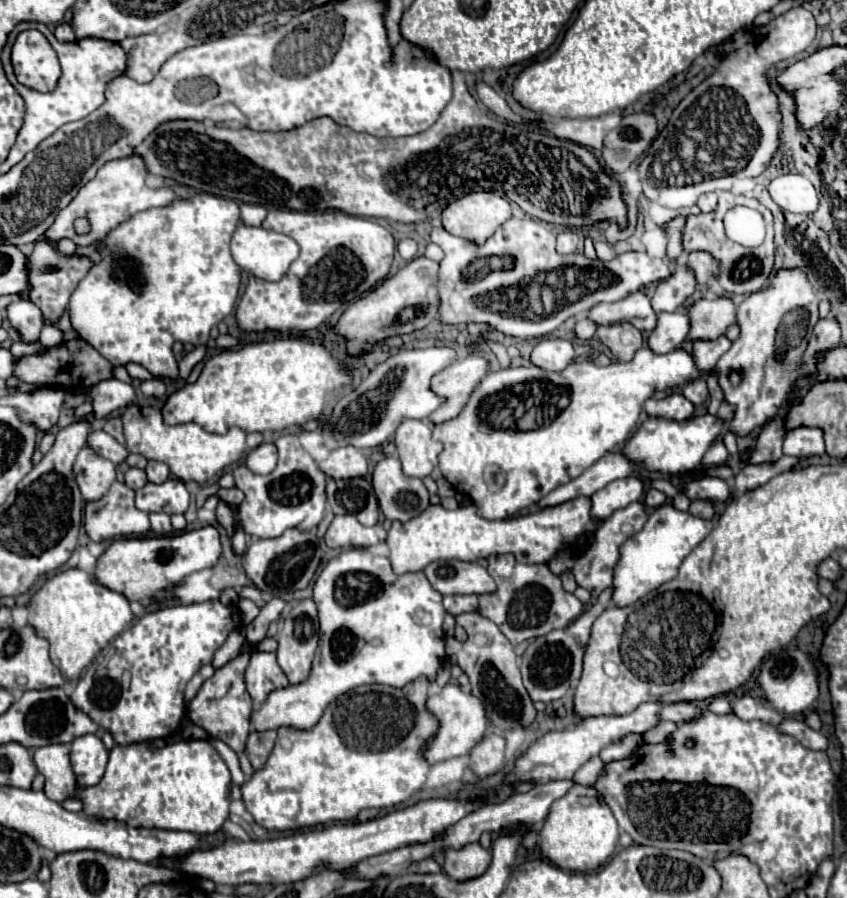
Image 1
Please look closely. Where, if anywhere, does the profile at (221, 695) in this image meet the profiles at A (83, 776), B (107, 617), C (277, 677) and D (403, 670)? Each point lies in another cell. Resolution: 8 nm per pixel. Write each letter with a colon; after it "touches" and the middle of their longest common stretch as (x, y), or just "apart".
A: apart
B: apart
C: touches (244, 675)
D: touches (250, 719)

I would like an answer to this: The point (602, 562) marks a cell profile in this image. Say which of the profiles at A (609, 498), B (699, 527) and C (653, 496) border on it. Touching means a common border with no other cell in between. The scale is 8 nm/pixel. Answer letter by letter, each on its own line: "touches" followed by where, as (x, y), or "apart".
A: touches (620, 508)
B: touches (621, 544)
C: touches (644, 505)

